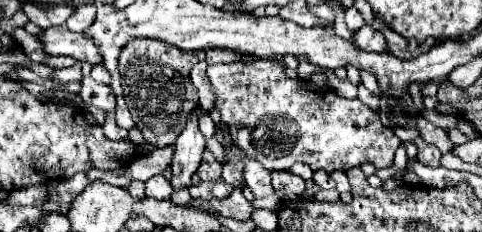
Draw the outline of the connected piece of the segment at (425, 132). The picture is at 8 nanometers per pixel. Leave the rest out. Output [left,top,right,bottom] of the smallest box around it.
[416,115,452,153]

